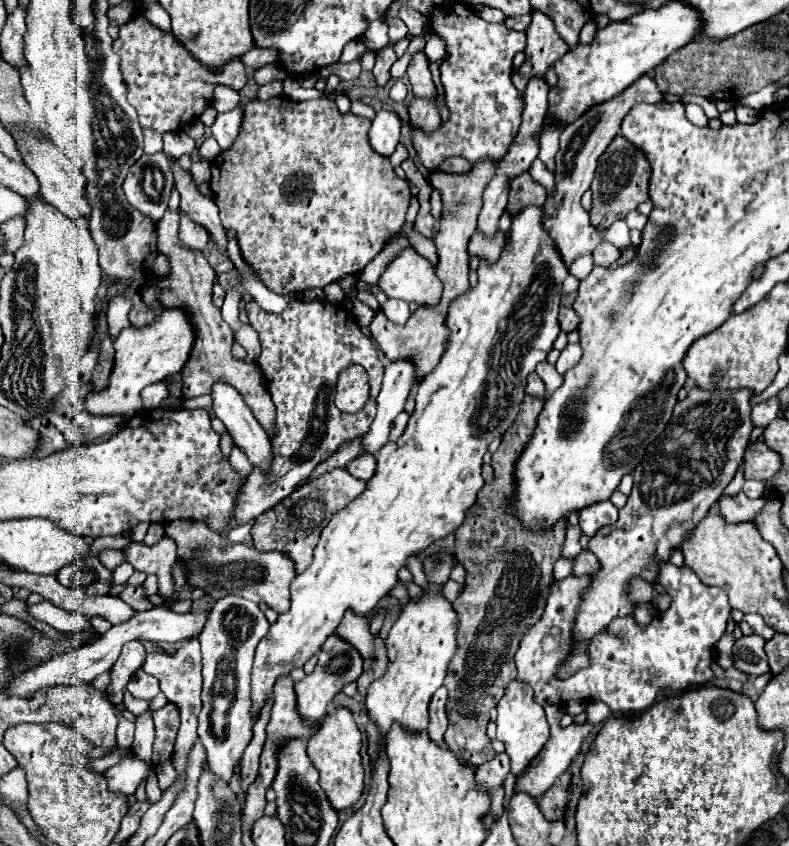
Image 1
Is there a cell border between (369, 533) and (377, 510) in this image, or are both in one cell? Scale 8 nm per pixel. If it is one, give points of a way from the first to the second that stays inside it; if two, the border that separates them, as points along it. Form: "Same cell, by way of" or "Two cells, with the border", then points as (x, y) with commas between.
Same cell, by way of (374, 522)

